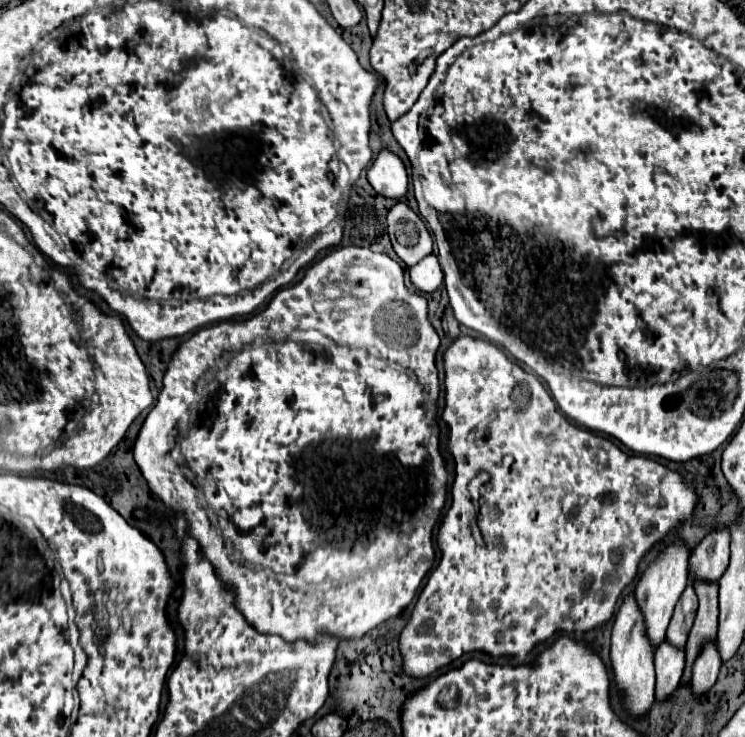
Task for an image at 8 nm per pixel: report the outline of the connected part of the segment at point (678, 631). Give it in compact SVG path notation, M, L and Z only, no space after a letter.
M687 587L675 605L675 613L667 629L667 639L673 639L673 643L687 643L687 635L693 627L695 615L697 615L697 595L691 587Z

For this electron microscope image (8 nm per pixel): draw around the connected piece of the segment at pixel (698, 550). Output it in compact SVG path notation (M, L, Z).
M725 527L709 533L693 549L689 557L689 581L713 579L719 581L729 565L729 531Z

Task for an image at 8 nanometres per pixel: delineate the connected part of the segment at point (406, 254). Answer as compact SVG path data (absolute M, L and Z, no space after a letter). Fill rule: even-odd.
M395 203L387 213L387 231L395 253L405 265L415 265L433 249L433 239L421 217L405 203Z

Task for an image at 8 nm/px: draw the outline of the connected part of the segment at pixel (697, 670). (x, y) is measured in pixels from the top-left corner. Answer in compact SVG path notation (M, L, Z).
M711 639L701 647L697 659L693 661L691 683L693 683L693 691L697 695L709 691L715 685L719 667L721 667L721 655L719 655L719 647L717 647L717 639Z

